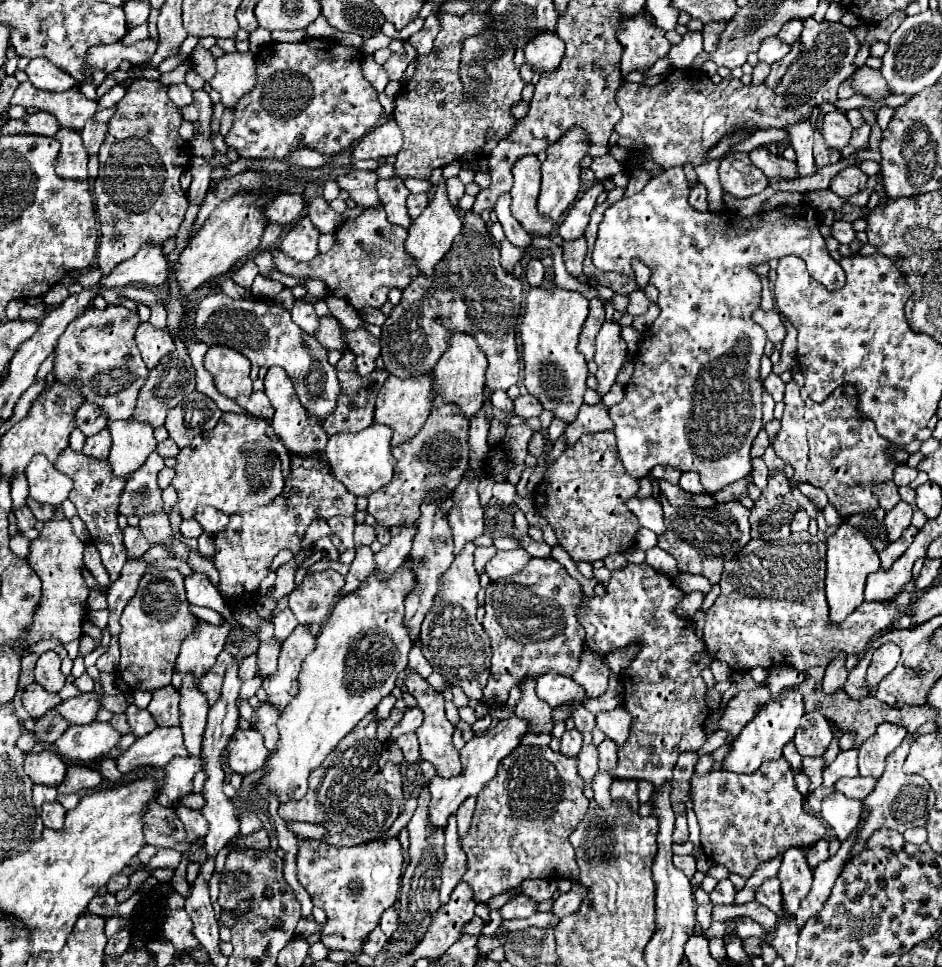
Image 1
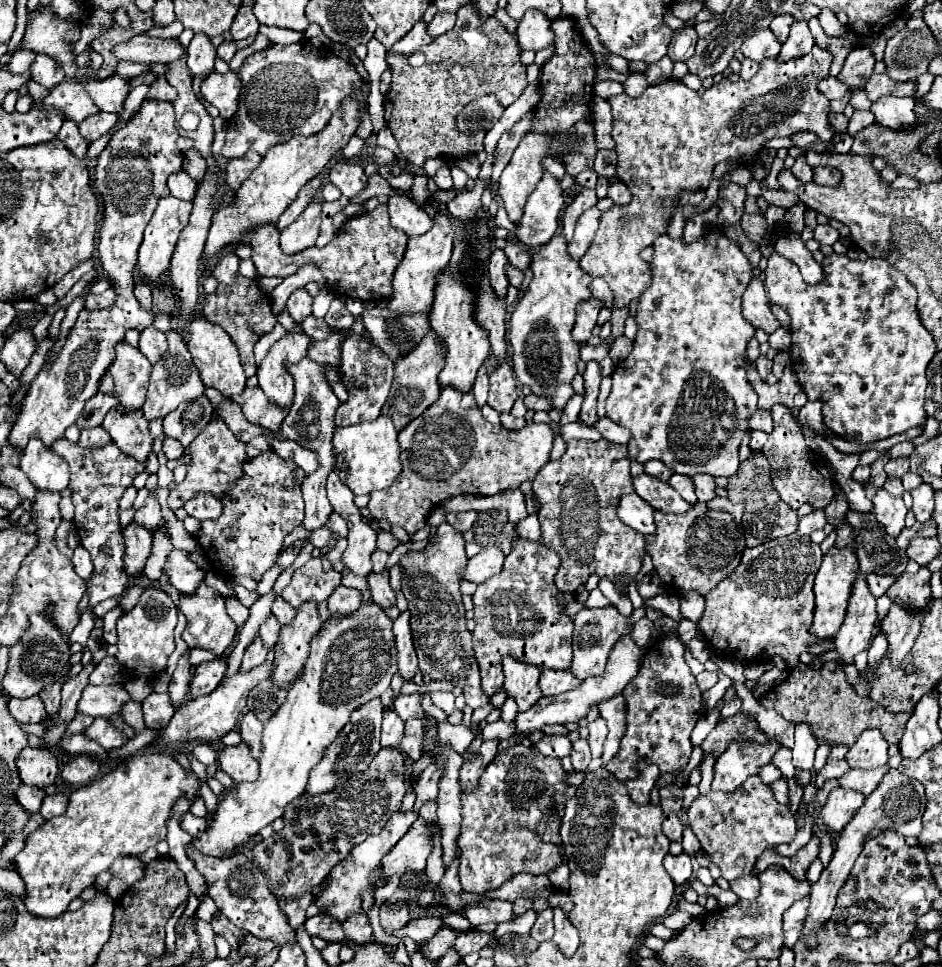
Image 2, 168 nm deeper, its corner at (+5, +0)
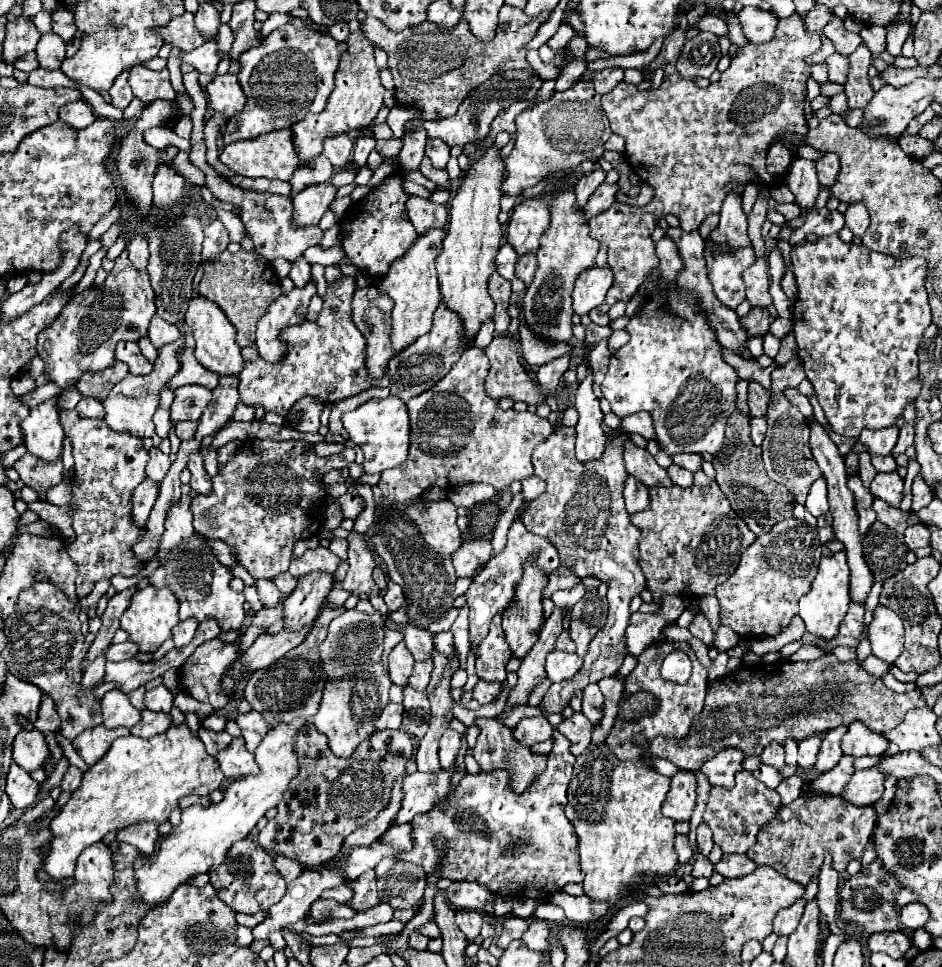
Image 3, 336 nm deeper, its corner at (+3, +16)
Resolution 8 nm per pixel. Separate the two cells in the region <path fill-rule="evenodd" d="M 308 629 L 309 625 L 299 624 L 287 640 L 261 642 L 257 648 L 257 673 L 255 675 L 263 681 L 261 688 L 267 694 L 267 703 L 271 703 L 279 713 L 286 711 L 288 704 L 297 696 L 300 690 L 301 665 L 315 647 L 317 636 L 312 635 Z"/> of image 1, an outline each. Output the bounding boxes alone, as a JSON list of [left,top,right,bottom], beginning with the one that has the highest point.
[[261,624,317,713],[257,640,281,680]]

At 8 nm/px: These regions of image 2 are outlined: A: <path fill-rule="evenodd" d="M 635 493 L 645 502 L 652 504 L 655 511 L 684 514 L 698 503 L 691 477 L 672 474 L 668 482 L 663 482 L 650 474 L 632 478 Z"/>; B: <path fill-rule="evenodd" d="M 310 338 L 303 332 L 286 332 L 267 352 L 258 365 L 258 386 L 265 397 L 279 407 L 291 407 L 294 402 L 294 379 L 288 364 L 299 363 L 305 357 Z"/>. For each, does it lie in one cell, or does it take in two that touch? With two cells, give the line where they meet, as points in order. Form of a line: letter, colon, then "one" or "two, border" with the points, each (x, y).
A: two, border (668, 482), (679, 493), (691, 505)
B: one

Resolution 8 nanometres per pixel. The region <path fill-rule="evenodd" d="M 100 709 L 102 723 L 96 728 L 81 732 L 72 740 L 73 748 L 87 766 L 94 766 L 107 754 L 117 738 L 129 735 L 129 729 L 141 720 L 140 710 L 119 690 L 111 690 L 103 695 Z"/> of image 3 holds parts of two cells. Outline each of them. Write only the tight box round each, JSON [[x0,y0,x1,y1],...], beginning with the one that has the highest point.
[[100,690,141,729],[72,723,129,766]]

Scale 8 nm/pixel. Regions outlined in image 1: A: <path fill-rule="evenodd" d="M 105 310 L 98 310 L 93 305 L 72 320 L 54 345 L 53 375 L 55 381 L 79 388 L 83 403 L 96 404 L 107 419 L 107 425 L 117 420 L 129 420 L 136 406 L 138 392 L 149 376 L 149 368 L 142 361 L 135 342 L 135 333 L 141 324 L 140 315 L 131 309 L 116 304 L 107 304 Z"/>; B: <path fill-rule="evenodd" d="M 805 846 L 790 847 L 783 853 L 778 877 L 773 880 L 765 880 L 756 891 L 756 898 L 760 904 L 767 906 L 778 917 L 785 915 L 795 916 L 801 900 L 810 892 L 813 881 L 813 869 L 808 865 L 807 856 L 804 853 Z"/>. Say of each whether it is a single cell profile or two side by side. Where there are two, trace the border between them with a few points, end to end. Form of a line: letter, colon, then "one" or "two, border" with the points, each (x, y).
A: one
B: two, border (778, 877), (782, 895), (784, 913)

